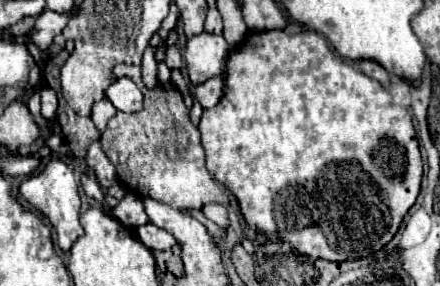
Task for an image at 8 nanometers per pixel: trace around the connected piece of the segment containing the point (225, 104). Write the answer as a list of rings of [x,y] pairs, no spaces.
[[[309,29],[297,35],[287,35],[285,31],[247,33],[245,41],[239,45],[235,55],[227,57],[225,75],[227,75],[225,95],[213,109],[203,111],[199,131],[201,131],[201,143],[205,147],[205,155],[207,155],[209,173],[237,197],[247,225],[267,237],[275,235],[281,241],[287,241],[293,249],[313,259],[349,261],[349,259],[369,257],[377,253],[379,249],[383,249],[395,237],[403,217],[413,207],[421,191],[423,161],[421,161],[419,141],[417,141],[417,133],[411,121],[411,113],[405,107],[393,105],[389,91],[385,91],[377,81],[369,79],[367,75],[357,71],[347,61],[341,61],[339,55],[329,47],[325,37]]]

